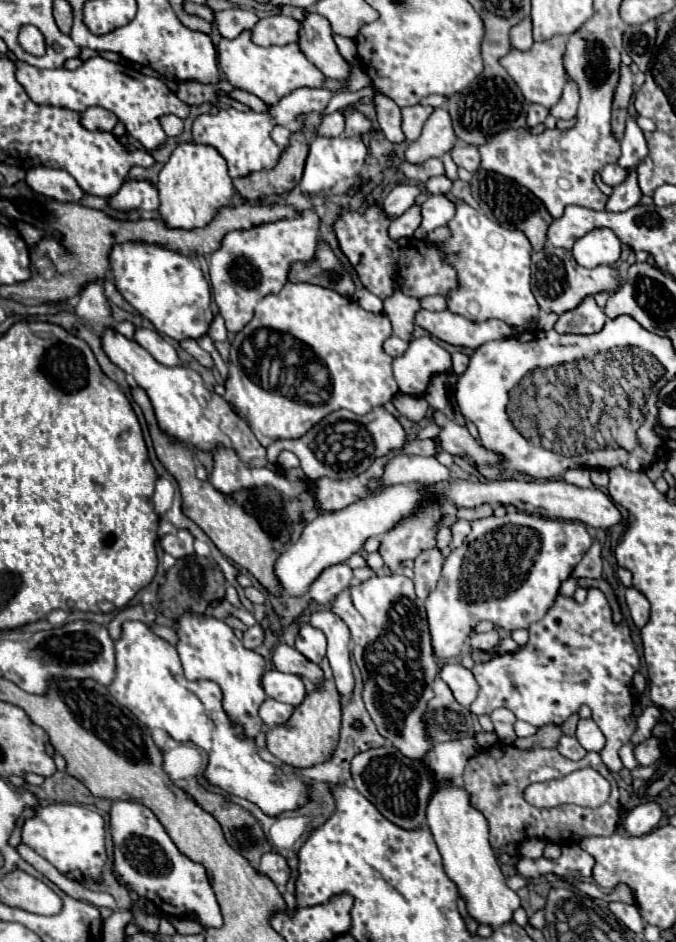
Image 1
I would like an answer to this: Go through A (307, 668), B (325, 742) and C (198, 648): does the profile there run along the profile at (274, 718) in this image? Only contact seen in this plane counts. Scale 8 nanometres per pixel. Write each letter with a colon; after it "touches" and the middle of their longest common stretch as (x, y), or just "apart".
A: apart
B: touches (284, 722)
C: touches (258, 712)

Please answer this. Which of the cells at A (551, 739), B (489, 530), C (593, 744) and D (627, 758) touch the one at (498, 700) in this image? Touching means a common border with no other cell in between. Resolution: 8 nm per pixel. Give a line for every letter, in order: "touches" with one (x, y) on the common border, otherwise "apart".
A: touches (549, 724)
B: touches (545, 613)
C: touches (601, 732)
D: touches (619, 755)

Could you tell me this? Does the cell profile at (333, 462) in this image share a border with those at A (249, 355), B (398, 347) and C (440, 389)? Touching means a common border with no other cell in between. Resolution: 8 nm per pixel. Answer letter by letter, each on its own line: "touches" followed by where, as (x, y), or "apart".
A: touches (323, 418)
B: apart
C: apart

